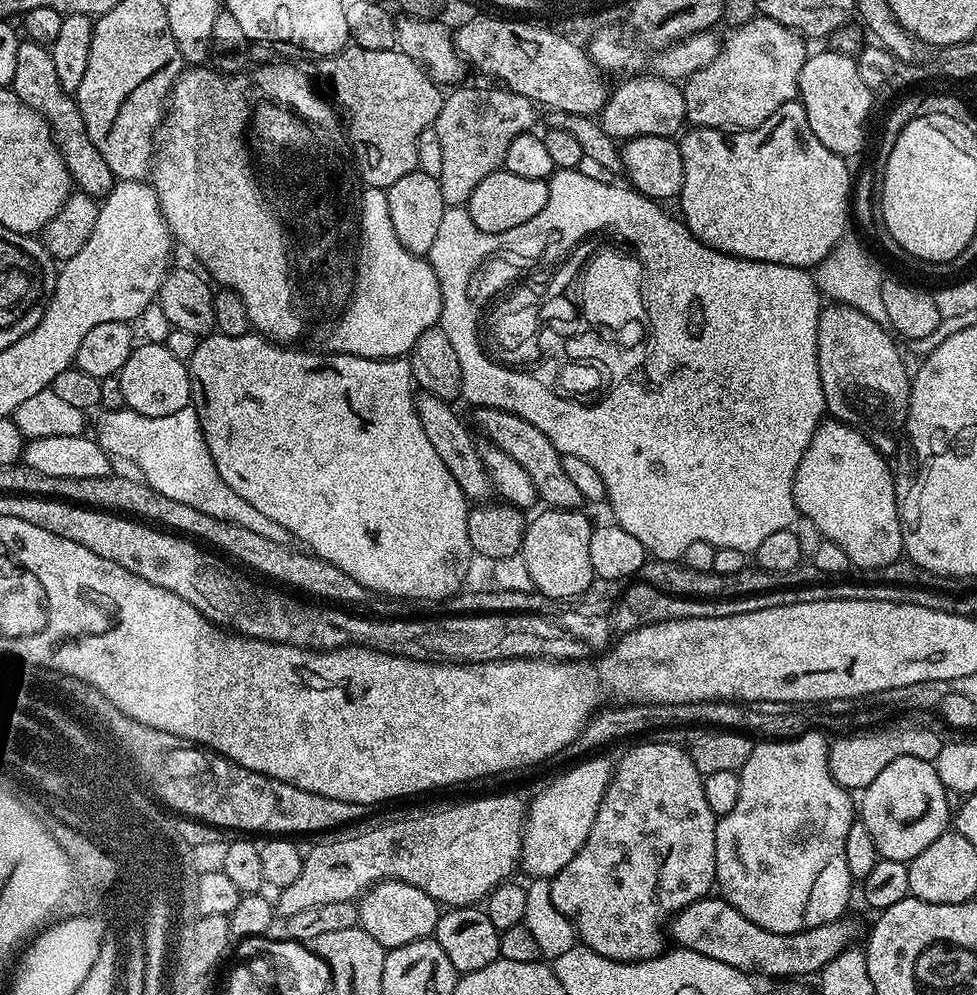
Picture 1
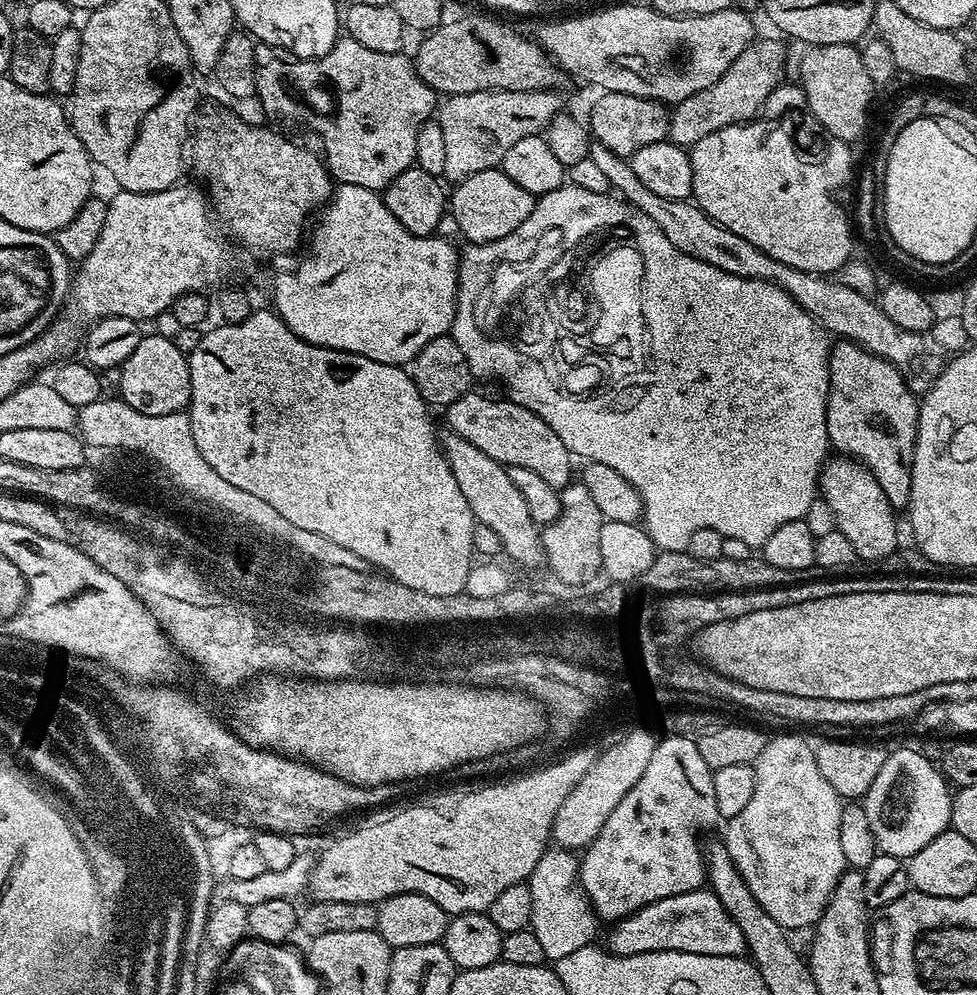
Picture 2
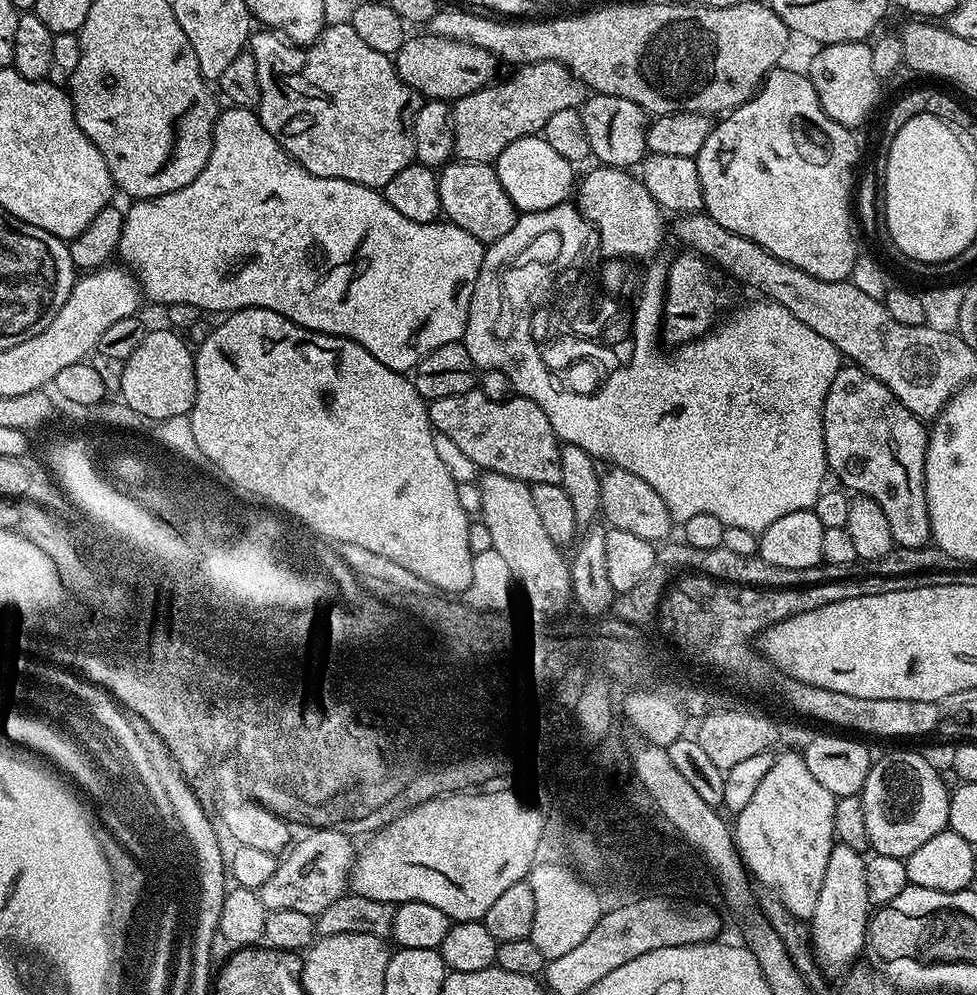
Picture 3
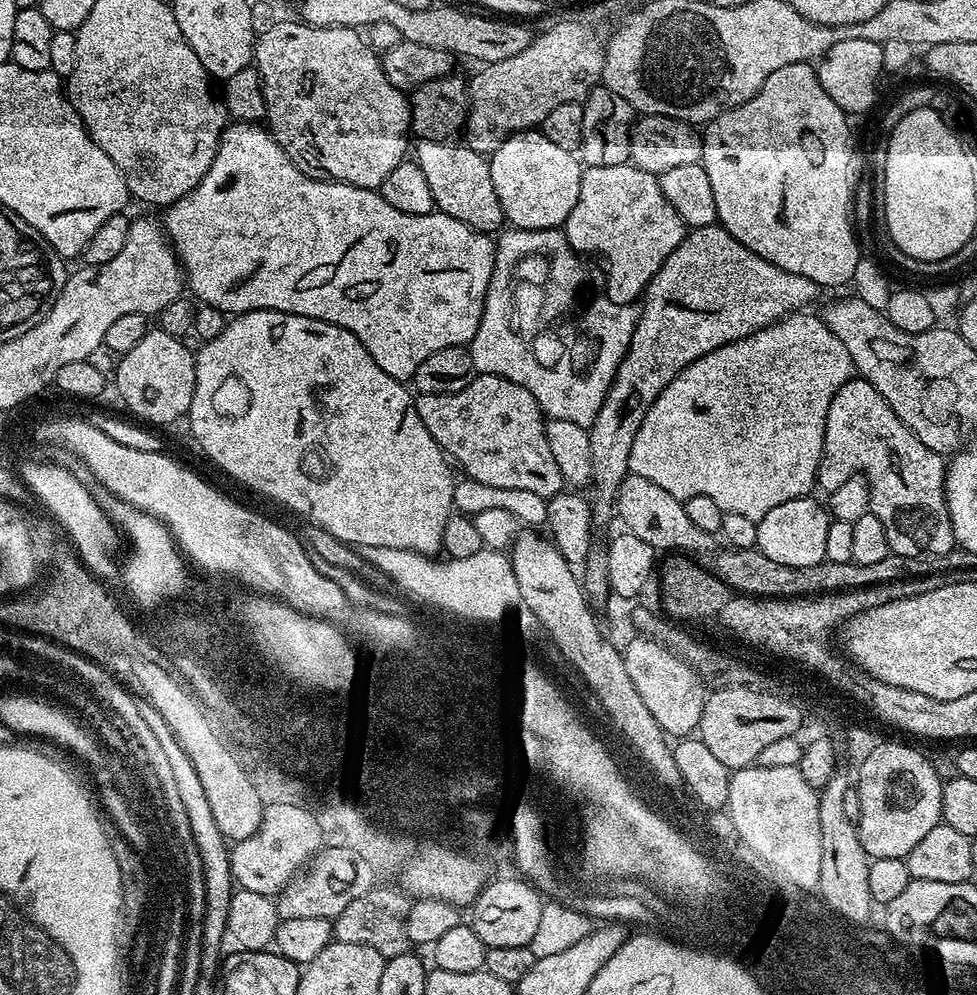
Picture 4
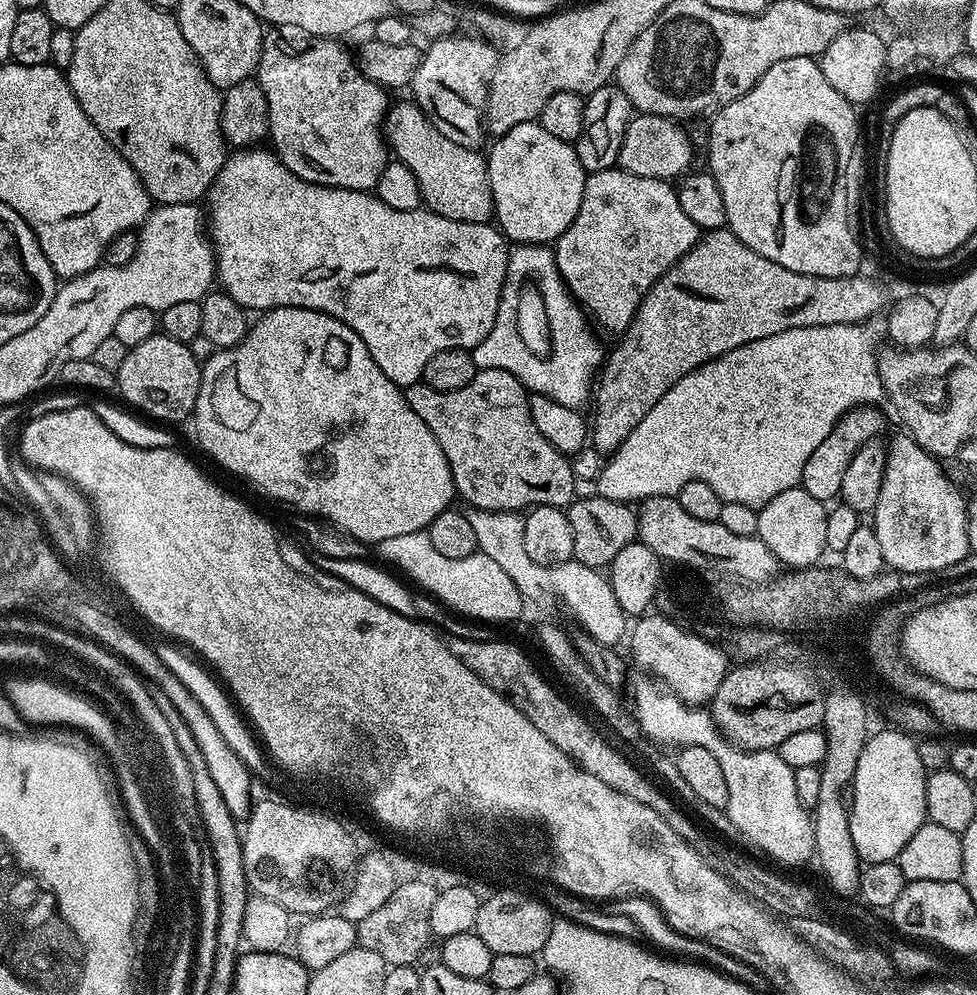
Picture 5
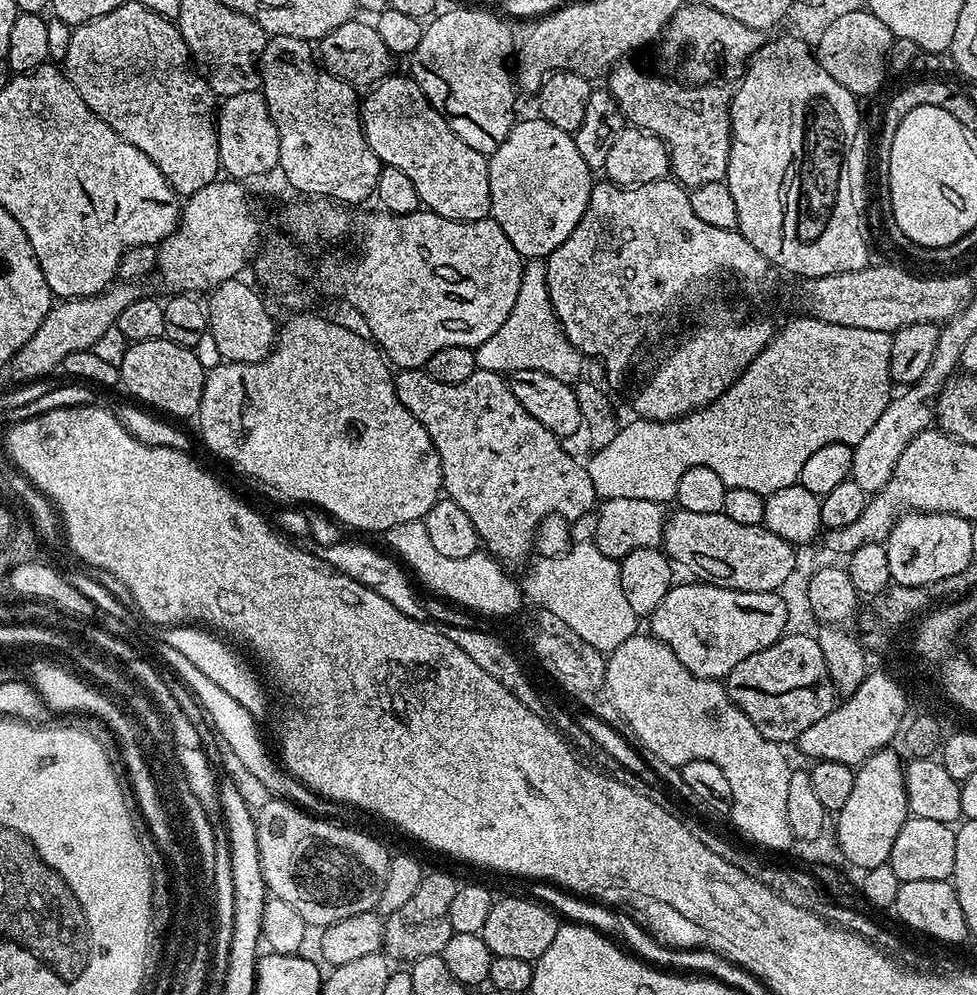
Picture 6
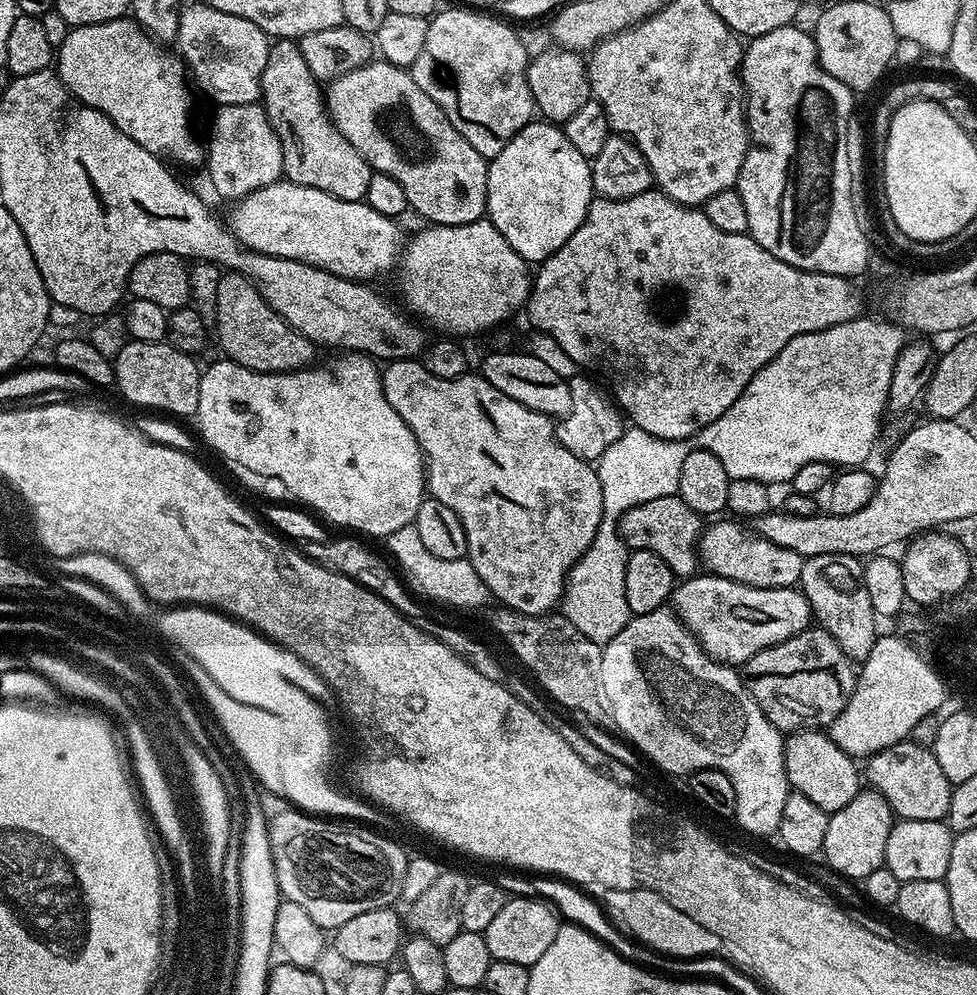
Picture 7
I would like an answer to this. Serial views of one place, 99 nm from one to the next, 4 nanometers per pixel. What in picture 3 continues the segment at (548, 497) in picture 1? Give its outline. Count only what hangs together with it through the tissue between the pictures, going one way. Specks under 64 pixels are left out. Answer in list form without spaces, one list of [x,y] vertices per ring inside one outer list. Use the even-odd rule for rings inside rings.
[[[473,390],[431,401],[428,404],[428,421],[433,429],[441,437],[444,435],[480,470],[506,474],[529,486],[559,484],[562,478],[562,444],[554,434],[554,426],[550,426],[550,418],[542,414],[542,406],[515,394],[509,395],[509,400],[491,400],[480,391]]]

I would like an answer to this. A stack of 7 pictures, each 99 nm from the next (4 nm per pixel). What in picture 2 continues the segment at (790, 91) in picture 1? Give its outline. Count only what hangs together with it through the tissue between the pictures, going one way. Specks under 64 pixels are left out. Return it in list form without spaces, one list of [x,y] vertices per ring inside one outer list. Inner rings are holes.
[[[756,38],[743,54],[718,78],[714,86],[686,98],[671,109],[668,118],[668,139],[674,144],[691,146],[706,134],[731,124],[745,123],[763,109],[768,96],[781,83],[784,72],[784,48],[776,40]]]

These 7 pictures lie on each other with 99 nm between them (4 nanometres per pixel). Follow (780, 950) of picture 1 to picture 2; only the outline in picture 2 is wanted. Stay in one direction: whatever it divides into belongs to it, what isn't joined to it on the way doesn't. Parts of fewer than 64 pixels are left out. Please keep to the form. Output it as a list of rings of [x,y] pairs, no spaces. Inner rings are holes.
[[[707,887],[696,888],[662,902],[650,902],[634,914],[615,921],[608,932],[607,951],[616,956],[646,954],[674,950],[682,954],[710,954],[718,958],[744,956],[748,951],[746,938],[738,930],[738,922],[726,914],[722,902]]]

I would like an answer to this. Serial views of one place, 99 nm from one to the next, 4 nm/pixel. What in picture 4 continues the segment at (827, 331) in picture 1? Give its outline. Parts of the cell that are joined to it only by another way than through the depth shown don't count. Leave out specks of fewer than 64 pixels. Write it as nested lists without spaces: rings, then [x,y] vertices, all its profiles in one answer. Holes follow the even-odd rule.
[[[853,378],[834,394],[830,410],[826,414],[824,445],[820,455],[820,468],[816,471],[819,487],[825,493],[838,490],[842,482],[852,476],[863,476],[868,482],[868,499],[871,511],[882,522],[888,539],[888,551],[893,556],[942,556],[957,547],[956,535],[950,522],[948,503],[944,497],[944,473],[946,460],[930,446],[918,442],[918,438],[894,414],[890,402],[874,390],[870,381]]]

